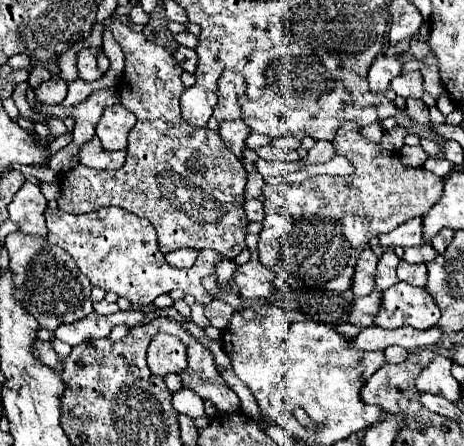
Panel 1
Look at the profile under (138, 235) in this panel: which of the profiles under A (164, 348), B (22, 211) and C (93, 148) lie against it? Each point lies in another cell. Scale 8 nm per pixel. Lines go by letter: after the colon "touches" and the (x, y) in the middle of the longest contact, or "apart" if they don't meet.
A: apart
B: touches (45, 222)
C: apart

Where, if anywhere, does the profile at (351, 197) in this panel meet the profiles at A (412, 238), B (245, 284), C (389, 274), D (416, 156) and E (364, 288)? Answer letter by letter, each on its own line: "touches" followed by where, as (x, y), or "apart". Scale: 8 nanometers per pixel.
A: touches (389, 231)
B: touches (271, 270)
C: apart
D: touches (405, 164)
E: touches (355, 265)

